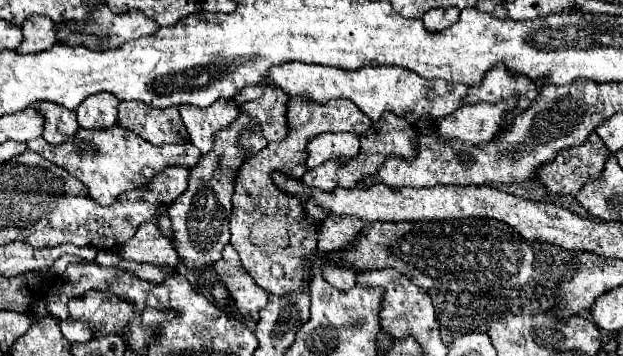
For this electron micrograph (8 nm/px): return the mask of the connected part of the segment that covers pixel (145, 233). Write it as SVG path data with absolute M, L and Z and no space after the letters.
M156 220L138 226L134 238L122 246L120 256L124 260L134 262L156 262L156 266L172 266L172 268L178 266L176 252L172 250L170 240L160 232Z

